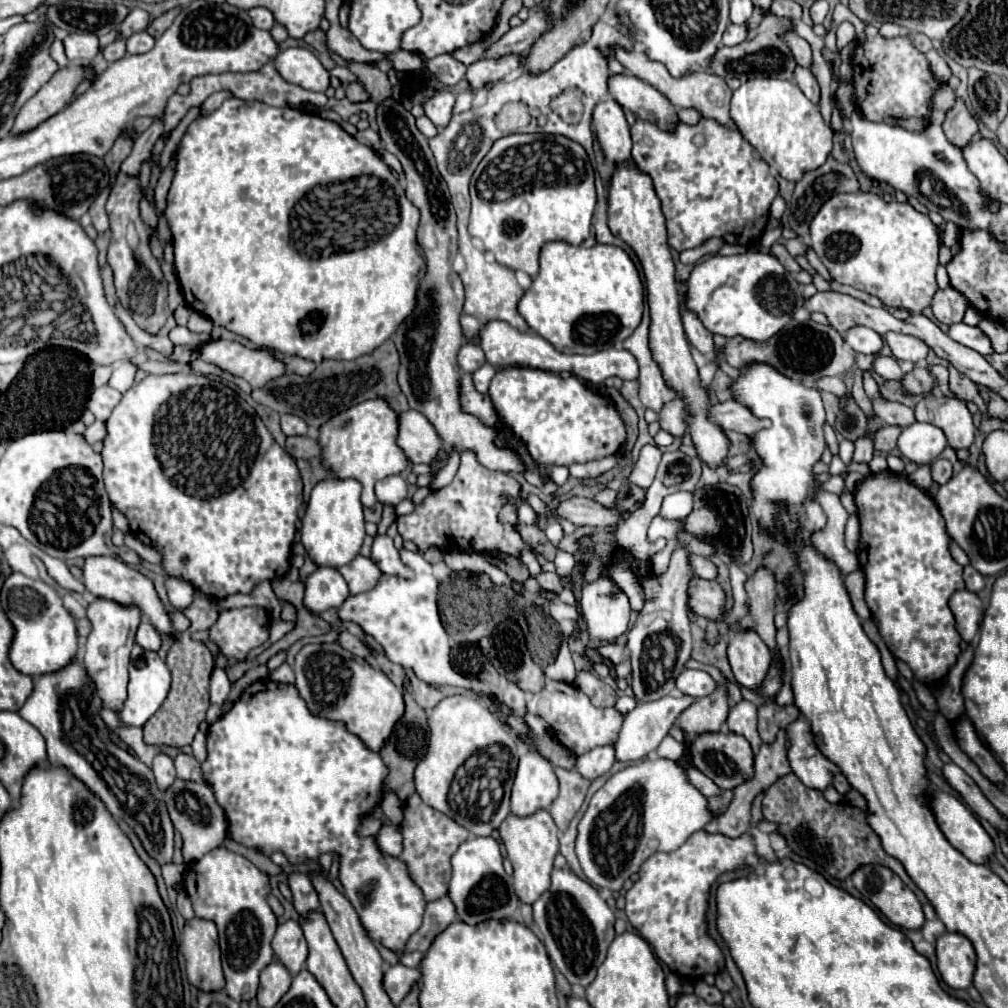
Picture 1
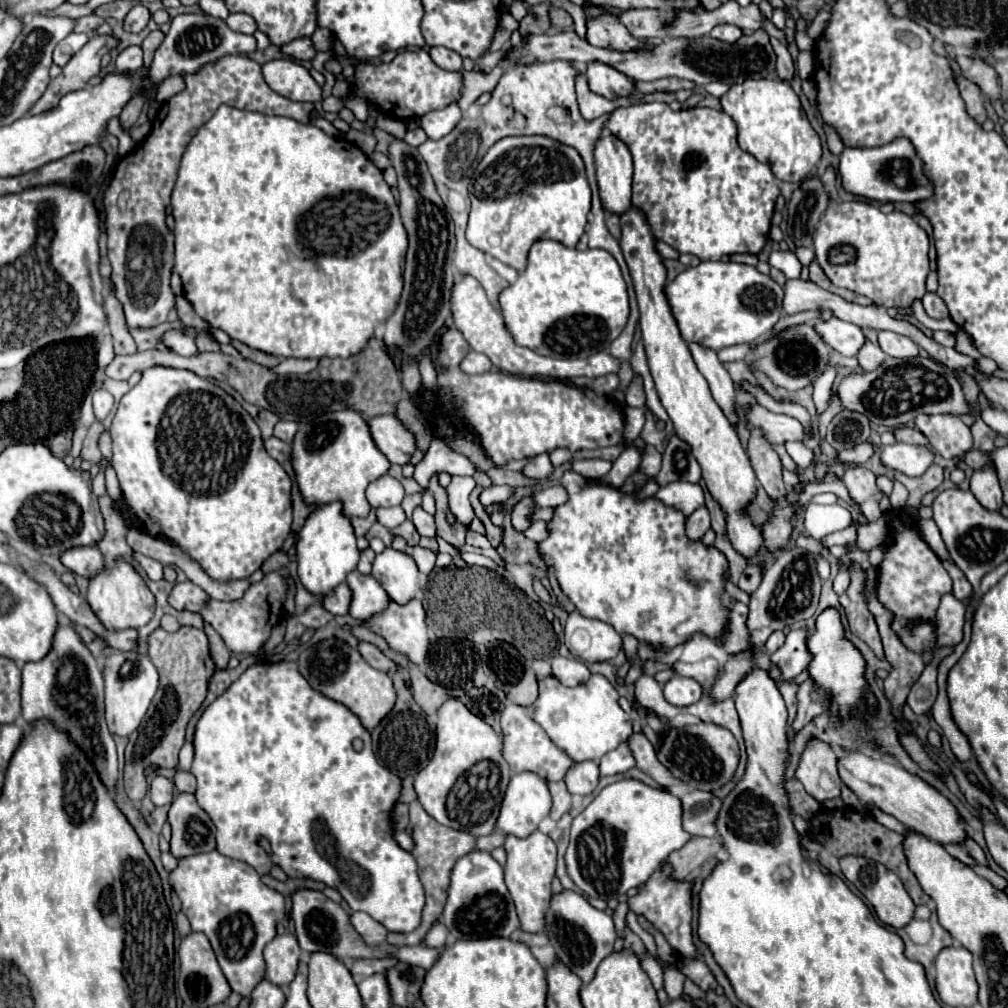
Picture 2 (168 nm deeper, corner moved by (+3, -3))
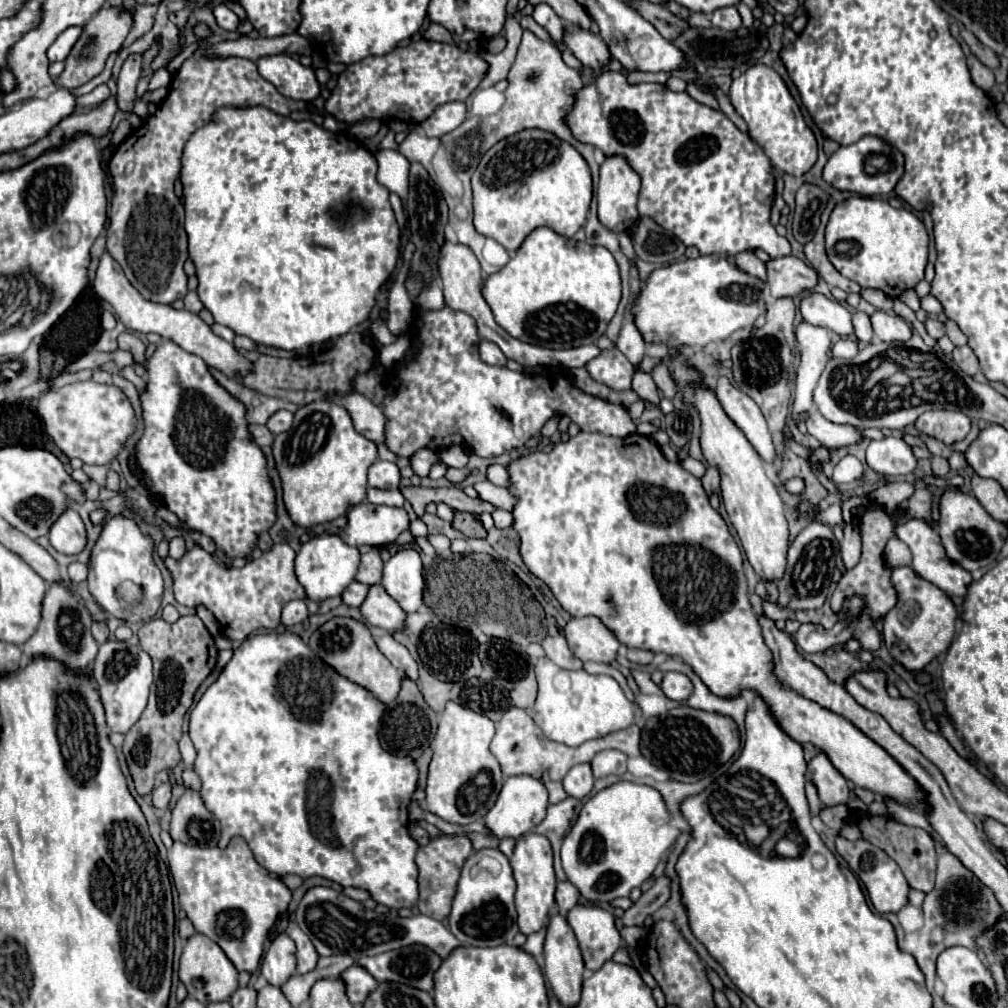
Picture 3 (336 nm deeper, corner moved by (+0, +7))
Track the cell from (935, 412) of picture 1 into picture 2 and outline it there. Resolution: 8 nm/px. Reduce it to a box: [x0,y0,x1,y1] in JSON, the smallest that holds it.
[916,413,972,459]

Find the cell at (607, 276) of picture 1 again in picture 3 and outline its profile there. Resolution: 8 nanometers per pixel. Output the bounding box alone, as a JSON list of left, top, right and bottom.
[481,227,621,349]

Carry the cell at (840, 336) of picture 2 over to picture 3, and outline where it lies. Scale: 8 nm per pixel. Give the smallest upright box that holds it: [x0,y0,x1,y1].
[799,293,853,335]

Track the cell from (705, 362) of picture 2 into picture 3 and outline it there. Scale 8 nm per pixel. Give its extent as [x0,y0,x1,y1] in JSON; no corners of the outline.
[715,377,779,465]

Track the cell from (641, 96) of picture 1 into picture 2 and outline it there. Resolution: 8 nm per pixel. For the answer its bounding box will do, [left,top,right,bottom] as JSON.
[584,61,636,99]

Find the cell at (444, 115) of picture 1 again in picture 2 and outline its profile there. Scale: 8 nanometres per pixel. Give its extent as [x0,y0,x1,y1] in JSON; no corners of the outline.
[420,103,462,139]

